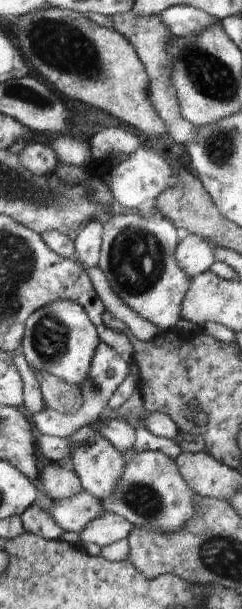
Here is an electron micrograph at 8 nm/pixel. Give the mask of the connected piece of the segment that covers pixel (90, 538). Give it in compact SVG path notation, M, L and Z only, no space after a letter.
M105 511L99 518L91 520L79 535L84 545L97 550L118 540L127 539L131 530L133 524L128 520L118 514Z

